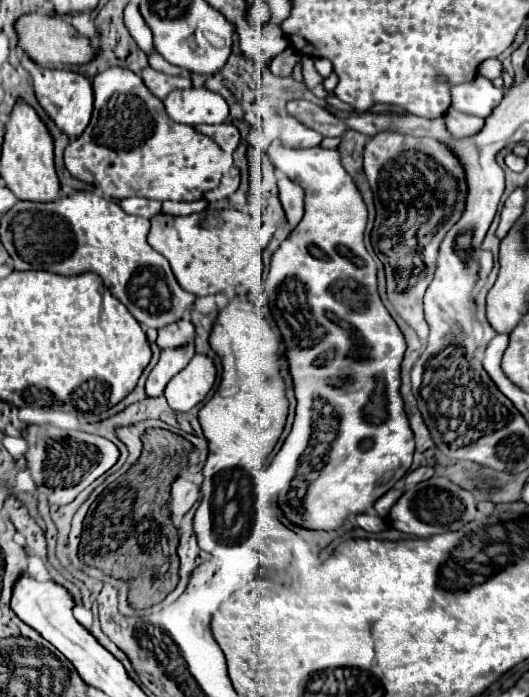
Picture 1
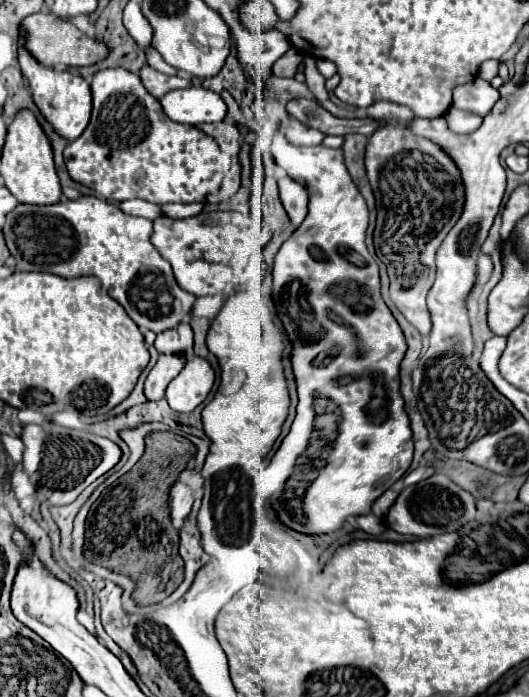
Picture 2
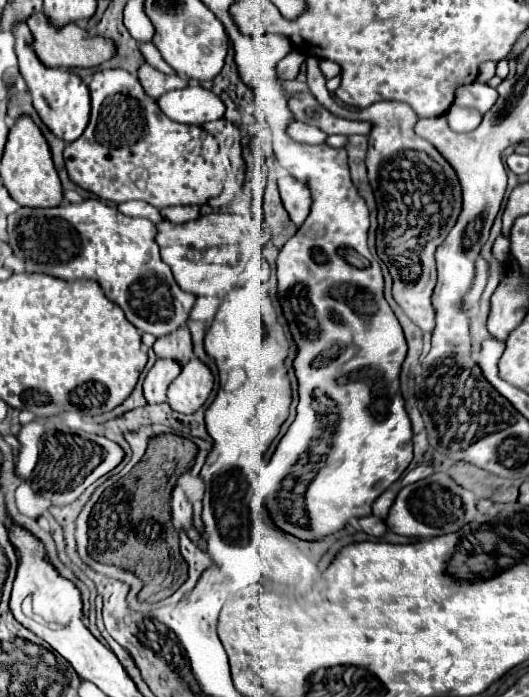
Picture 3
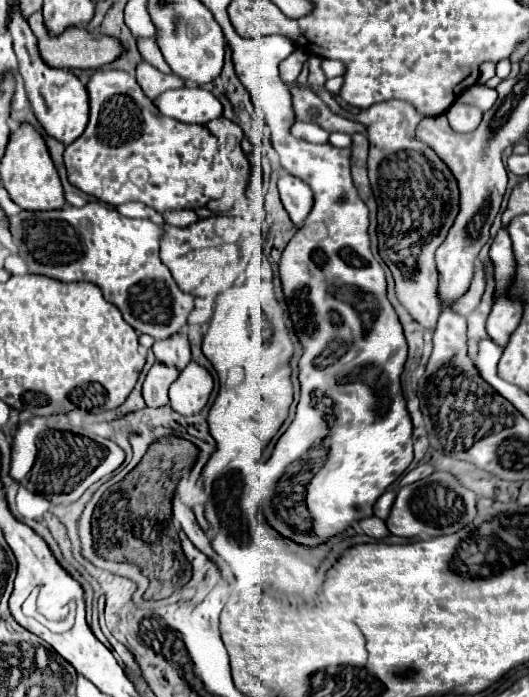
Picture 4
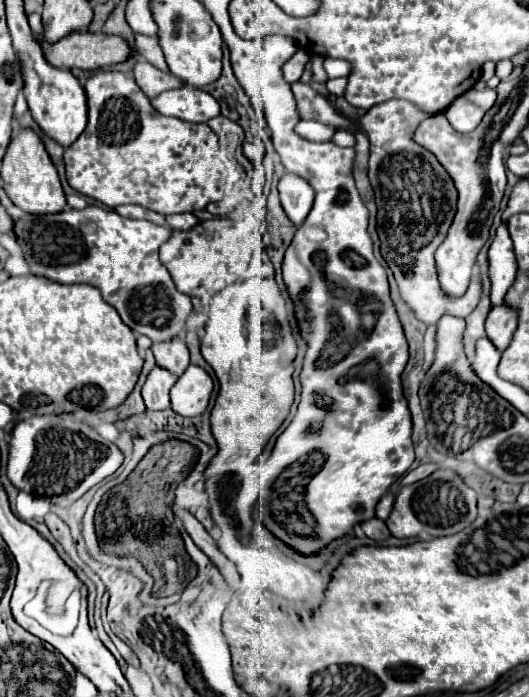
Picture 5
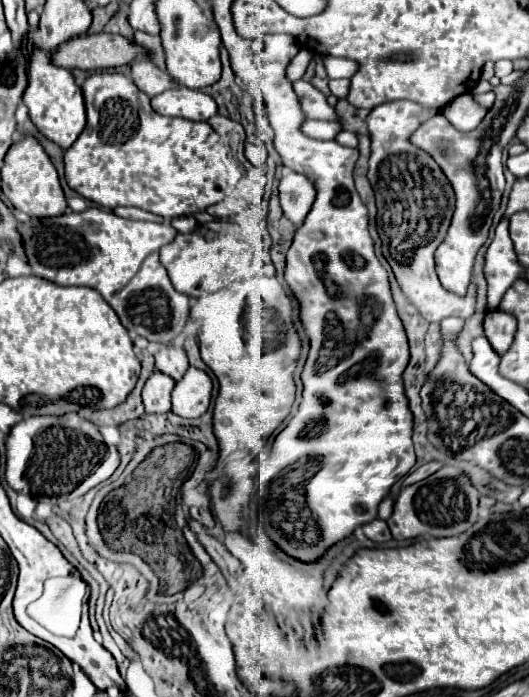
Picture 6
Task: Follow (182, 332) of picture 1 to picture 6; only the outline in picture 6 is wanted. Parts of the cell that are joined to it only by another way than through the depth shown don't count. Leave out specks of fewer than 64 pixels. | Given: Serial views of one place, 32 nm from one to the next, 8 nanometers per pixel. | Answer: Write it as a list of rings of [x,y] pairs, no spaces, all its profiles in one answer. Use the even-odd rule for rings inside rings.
[[[160,346],[160,350],[156,352],[156,368],[168,376],[172,376],[174,380],[180,380],[184,376],[184,370],[188,368],[188,356],[184,346]]]

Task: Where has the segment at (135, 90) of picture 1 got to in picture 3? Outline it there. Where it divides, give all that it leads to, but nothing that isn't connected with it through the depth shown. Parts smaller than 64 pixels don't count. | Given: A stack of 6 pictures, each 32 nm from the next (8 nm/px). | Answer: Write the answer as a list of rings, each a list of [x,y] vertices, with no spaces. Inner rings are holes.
[[[98,70],[90,82],[92,116],[84,134],[64,148],[66,170],[72,182],[100,196],[106,202],[122,204],[126,200],[144,200],[156,208],[174,204],[206,204],[208,198],[222,192],[226,178],[224,164],[218,156],[216,140],[200,126],[178,124],[162,114],[156,100],[150,98],[134,74],[126,70]]]

